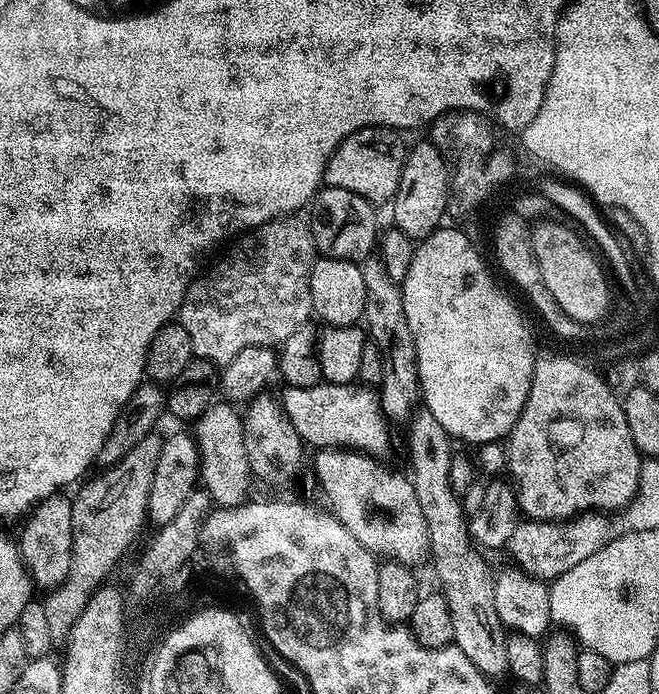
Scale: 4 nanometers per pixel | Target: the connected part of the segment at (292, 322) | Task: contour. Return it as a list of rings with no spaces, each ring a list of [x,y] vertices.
[[[285,216],[277,217],[274,220],[269,220],[258,227],[245,231],[238,239],[218,260],[210,267],[204,274],[199,273],[193,277],[191,283],[183,296],[183,302],[180,303],[180,309],[177,312],[178,323],[186,330],[190,337],[191,348],[195,357],[204,358],[209,360],[216,366],[223,366],[234,358],[235,354],[242,349],[249,348],[250,346],[258,345],[260,347],[276,346],[284,342],[286,338],[298,329],[304,323],[309,321],[313,315],[312,299],[309,292],[309,274],[312,272],[312,266],[316,261],[315,244],[313,242],[311,229],[307,221],[298,219],[298,216]]]

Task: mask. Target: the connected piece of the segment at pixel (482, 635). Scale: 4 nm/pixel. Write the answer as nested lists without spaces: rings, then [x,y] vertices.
[[[423,406],[417,407],[411,413],[407,421],[408,427],[408,464],[412,467],[410,479],[414,486],[414,494],[418,494],[418,506],[422,506],[422,514],[426,517],[428,526],[428,543],[430,547],[431,563],[436,563],[436,576],[440,579],[439,591],[446,598],[450,606],[450,618],[454,622],[454,644],[474,662],[474,666],[483,676],[497,678],[508,672],[506,662],[506,642],[508,636],[502,621],[498,618],[498,606],[496,605],[496,585],[497,581],[492,580],[492,572],[488,569],[488,564],[484,561],[485,553],[474,543],[469,532],[469,513],[464,510],[463,499],[454,491],[450,482],[450,462],[454,455],[453,437],[448,435],[448,431],[430,414],[430,410]]]

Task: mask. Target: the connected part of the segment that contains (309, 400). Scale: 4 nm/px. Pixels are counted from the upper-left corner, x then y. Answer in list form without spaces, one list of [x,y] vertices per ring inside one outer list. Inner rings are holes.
[[[319,383],[312,388],[290,388],[283,389],[282,403],[284,412],[290,418],[294,430],[298,430],[300,439],[305,445],[316,450],[351,450],[363,452],[365,456],[373,458],[384,458],[388,447],[392,444],[392,436],[388,433],[390,420],[380,405],[379,395],[368,388],[359,388],[359,383],[351,384],[326,384]]]

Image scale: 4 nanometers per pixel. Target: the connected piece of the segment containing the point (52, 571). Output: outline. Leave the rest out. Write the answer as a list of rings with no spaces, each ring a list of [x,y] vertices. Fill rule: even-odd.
[[[63,491],[51,492],[32,505],[23,521],[24,529],[18,535],[20,556],[28,568],[33,585],[37,589],[50,590],[54,588],[70,568],[72,556],[72,501],[73,497],[63,496]]]

